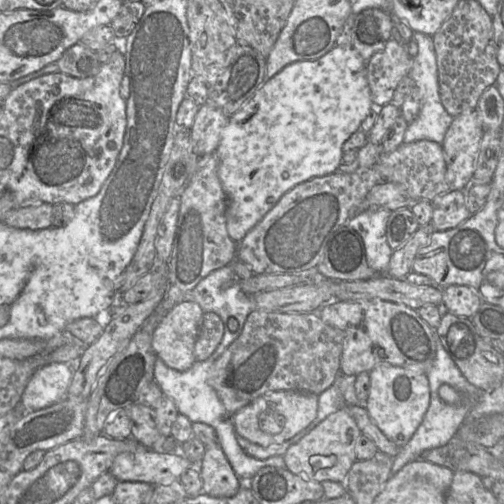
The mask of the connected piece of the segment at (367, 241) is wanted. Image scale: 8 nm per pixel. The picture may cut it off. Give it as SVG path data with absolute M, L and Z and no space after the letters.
M366 209L353 215L347 222L363 239L367 263L379 275L386 275L393 250L386 238L386 224L392 211Z

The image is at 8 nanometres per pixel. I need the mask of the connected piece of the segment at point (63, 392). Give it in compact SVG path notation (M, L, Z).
M55 362L39 368L28 381L21 406L27 412L49 407L67 395L73 377L70 364Z

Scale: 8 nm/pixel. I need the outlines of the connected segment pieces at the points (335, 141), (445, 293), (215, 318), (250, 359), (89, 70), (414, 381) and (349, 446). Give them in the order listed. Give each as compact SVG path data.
M335 45L316 60L297 61L285 66L229 116L216 154L219 159L218 177L227 197L226 227L236 243L294 186L338 170L343 156L342 145L359 130L361 122L372 109L366 63L352 47Z
M465 285L442 288L442 309L456 316L472 318L483 302L475 290Z
M213 312L204 313L194 347L196 361L208 359L220 344L223 334L221 318Z
M255 309L251 312L243 327L240 335L234 340L221 356L215 361L214 365L208 373L208 383L214 388L218 394L219 399L224 405L225 409L230 414L235 414L238 410L248 405L256 398L275 391L302 391L319 395L326 389L331 387L340 373L340 359L343 351L343 337L339 330L326 324L316 312L310 313L280 313L280 312L268 312L264 310Z
M82 43L69 47L56 62L59 72L75 78L95 76L103 65L96 51Z
M380 364L370 372L370 391L365 408L384 435L403 447L421 424L430 404L427 373L404 367Z
M339 409L288 448L283 455L285 467L293 474L316 482L332 481L345 484L348 472L356 461L355 445L361 435L354 418L346 409Z

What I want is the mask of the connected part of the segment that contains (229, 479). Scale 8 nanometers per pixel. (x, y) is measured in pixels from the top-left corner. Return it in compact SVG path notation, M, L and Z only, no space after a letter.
M218 442L207 446L197 468L203 481L203 494L221 498L232 497L244 485L235 474Z

